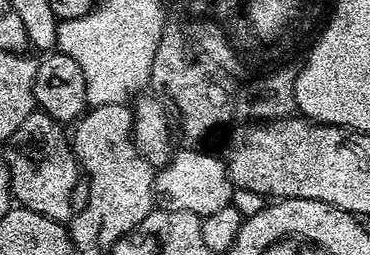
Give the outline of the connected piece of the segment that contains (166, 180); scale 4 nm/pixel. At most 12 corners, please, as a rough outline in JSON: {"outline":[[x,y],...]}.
{"outline":[[184,146],[152,178],[157,209],[215,214],[233,203],[223,159]]}

